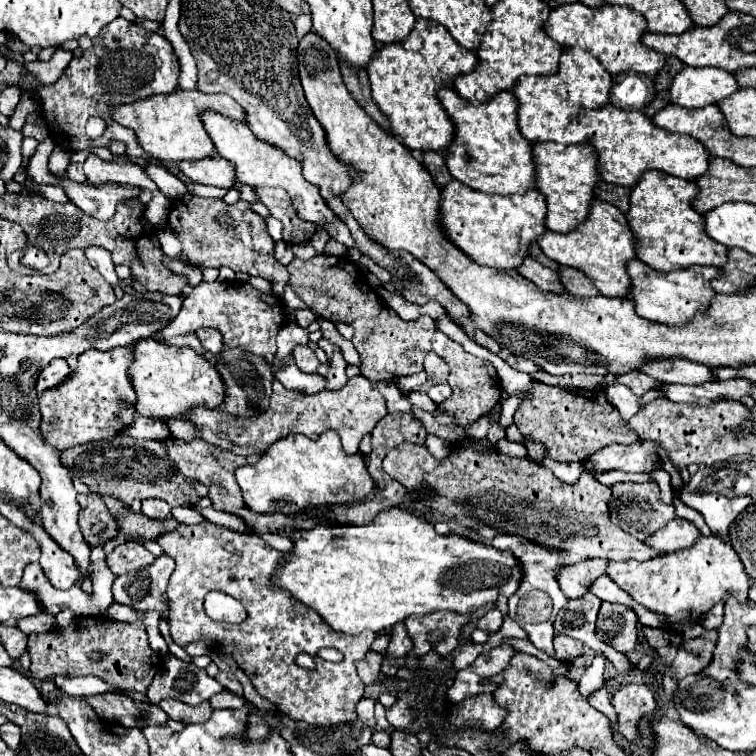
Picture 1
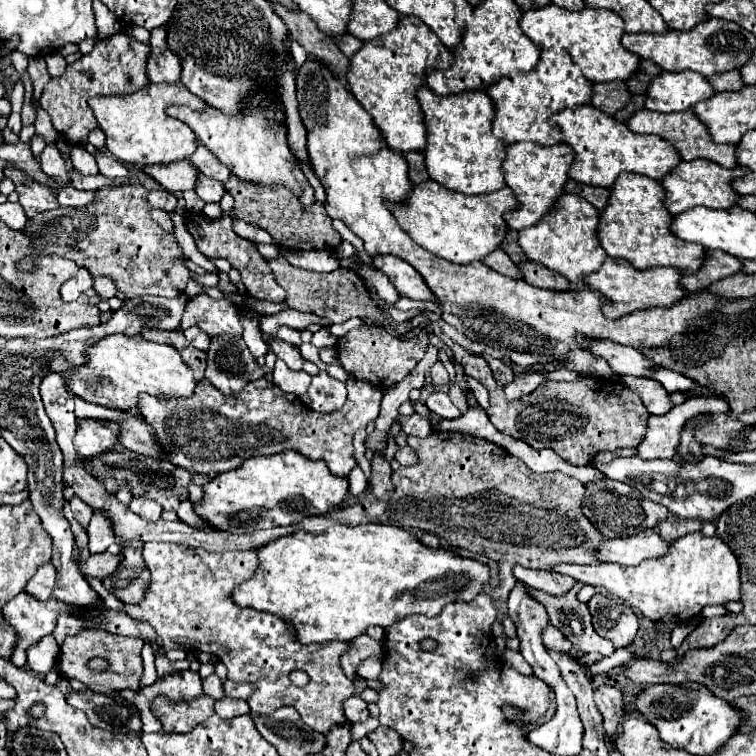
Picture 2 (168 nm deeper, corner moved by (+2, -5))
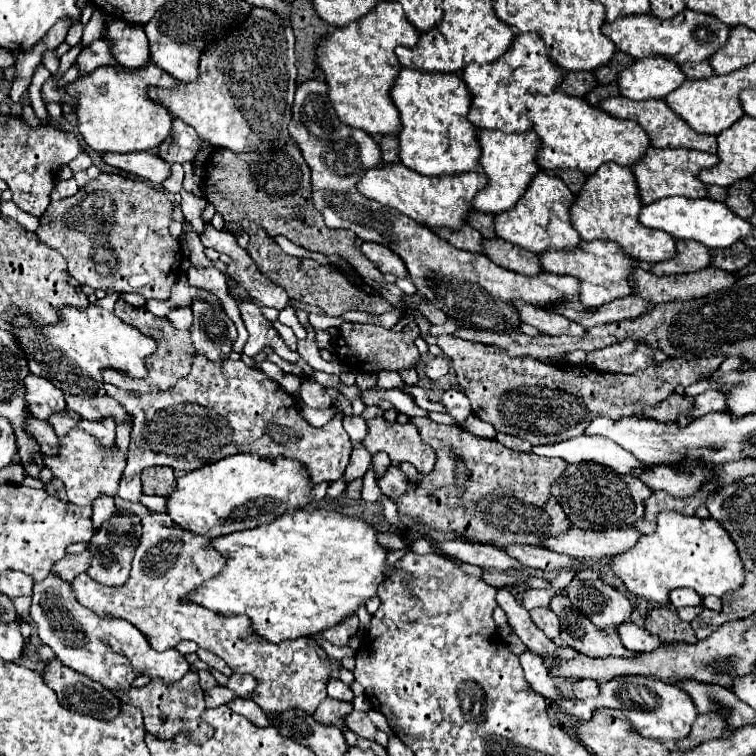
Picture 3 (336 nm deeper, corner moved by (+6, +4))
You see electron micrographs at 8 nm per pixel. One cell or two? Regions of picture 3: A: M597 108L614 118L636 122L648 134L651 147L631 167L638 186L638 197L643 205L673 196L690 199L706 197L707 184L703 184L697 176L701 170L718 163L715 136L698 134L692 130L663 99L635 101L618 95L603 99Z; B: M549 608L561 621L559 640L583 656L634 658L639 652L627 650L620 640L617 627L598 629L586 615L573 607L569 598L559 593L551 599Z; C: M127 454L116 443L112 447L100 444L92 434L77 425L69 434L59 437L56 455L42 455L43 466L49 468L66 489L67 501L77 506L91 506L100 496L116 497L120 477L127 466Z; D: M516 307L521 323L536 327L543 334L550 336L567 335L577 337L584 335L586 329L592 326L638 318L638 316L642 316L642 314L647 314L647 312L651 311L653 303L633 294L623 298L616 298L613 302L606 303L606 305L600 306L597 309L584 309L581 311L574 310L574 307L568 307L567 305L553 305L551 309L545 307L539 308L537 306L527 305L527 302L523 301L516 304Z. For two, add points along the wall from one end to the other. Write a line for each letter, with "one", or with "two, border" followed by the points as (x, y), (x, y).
A: two, border (651, 147), (686, 147), (715, 154)
B: one
C: one
D: two, border (551, 308), (555, 313), (560, 313), (572, 319), (585, 329)

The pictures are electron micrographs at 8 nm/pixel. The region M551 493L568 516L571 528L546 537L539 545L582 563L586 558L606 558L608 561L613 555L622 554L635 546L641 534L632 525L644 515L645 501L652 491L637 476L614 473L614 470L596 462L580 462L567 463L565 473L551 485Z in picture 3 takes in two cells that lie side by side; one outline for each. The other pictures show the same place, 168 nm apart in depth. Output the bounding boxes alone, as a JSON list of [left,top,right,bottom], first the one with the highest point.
[[551,462,651,530],[539,526,641,563]]

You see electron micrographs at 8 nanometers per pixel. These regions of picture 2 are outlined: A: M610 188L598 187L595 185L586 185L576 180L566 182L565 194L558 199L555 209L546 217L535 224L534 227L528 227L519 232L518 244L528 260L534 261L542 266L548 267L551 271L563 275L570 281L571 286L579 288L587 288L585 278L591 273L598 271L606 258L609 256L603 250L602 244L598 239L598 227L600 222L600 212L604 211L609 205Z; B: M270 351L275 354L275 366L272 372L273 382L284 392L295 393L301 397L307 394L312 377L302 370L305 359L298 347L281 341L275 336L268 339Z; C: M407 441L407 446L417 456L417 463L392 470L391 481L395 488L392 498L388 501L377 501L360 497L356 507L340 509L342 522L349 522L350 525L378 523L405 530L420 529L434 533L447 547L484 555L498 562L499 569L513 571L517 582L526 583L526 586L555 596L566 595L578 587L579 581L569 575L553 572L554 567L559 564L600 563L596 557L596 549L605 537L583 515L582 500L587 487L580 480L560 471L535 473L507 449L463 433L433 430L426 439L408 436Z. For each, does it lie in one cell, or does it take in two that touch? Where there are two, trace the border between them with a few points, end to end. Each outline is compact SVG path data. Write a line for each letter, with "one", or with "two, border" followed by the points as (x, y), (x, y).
A: two, border (565, 192), (582, 196), (601, 211)
B: two, border (276, 359), (279, 357), (290, 368), (301, 370)
C: two, border (513, 570), (518, 564), (529, 568), (552, 570)

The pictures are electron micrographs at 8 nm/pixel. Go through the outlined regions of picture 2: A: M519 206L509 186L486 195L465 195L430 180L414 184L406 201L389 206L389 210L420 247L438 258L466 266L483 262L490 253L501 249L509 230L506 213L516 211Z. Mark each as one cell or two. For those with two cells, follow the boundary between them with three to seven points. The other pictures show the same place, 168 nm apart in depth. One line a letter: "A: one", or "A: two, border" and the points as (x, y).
A: one

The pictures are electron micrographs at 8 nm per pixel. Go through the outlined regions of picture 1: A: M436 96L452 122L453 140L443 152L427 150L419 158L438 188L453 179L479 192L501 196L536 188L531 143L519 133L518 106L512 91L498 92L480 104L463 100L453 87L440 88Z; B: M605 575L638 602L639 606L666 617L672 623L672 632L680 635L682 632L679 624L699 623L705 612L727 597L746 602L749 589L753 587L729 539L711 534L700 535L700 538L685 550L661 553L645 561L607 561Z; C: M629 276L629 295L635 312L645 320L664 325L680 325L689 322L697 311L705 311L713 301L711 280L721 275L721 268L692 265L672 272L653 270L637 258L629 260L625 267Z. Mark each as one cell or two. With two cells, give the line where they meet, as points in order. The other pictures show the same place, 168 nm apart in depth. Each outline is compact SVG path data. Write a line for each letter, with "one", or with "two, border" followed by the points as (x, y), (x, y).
A: two, border (442, 152), (444, 164), (452, 179)
B: one
C: one

